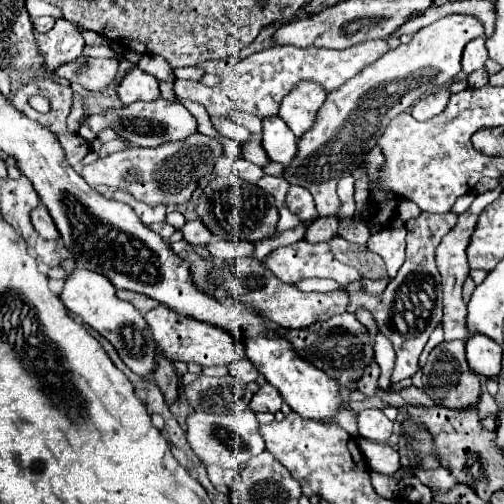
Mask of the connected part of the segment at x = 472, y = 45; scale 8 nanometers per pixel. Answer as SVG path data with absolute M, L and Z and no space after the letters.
M483 37L473 39L473 41L469 41L469 43L465 45L465 51L463 51L463 61L461 61L463 71L469 75L469 73L473 73L475 69L483 67L487 59L489 59L489 57L487 57L487 49L485 49L485 39L483 39Z

